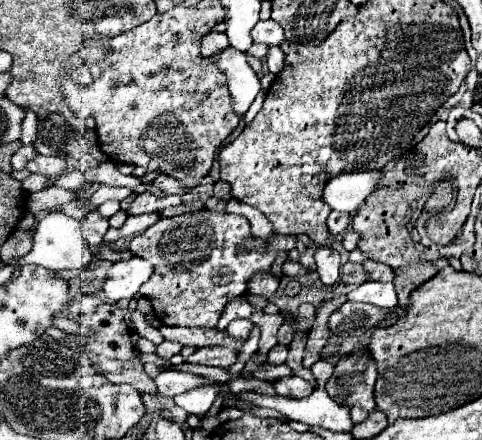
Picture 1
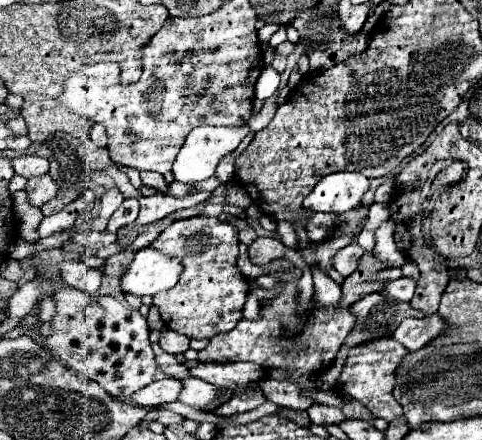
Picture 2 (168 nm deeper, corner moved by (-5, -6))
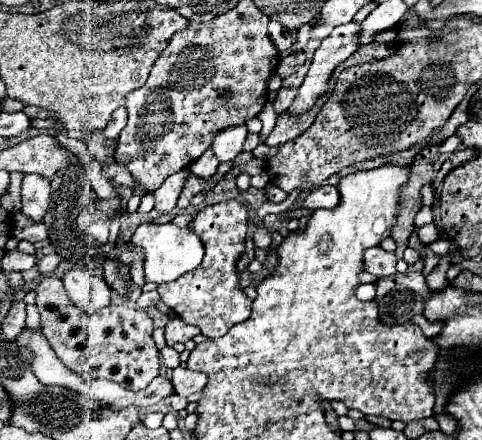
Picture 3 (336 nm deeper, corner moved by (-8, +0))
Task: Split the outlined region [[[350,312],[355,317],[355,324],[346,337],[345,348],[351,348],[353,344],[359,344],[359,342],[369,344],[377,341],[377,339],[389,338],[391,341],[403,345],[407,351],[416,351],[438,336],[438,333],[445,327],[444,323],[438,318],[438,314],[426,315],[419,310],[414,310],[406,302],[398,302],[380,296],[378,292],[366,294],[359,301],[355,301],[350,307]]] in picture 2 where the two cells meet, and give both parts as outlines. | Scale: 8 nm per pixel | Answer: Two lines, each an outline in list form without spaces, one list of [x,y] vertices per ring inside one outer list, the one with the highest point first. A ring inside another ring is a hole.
[[[378,292],[366,294],[355,301],[350,312],[355,317],[355,324],[346,337],[345,348],[359,342],[369,344],[389,338],[406,318],[420,319],[426,315],[406,302],[380,296]]]
[[[438,314],[425,315],[424,318],[406,318],[391,334],[389,339],[403,345],[407,351],[419,350],[428,341],[438,336],[445,325]]]

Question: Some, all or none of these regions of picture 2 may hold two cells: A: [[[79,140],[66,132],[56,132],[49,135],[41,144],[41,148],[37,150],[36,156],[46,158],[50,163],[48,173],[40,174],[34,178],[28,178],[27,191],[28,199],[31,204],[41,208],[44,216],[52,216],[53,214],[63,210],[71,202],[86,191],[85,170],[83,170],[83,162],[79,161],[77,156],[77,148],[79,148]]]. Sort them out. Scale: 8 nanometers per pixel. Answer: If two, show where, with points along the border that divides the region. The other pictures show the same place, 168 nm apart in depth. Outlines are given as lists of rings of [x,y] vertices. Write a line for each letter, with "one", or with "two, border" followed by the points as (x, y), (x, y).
A: two, border (48, 173), (58, 185), (56, 194), (39, 206)

